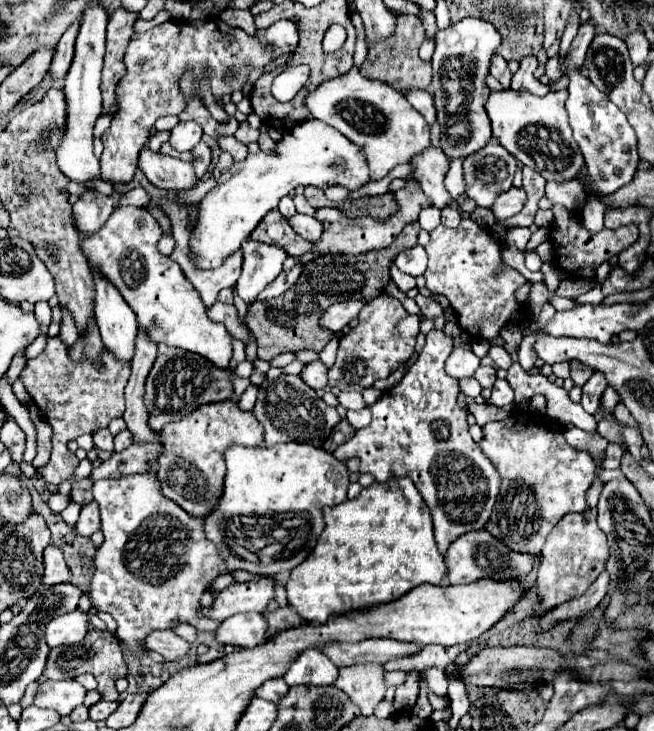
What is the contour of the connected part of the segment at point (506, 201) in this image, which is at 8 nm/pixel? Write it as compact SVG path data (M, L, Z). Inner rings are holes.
M511 187L507 193L499 195L499 199L493 203L491 211L497 221L503 221L503 219L517 215L523 209L523 201L525 201L525 191Z

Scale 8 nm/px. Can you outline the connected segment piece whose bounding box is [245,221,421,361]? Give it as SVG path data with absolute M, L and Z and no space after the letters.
M417 221L409 223L399 233L399 241L393 241L391 247L385 247L379 251L379 273L375 271L373 279L369 275L365 275L365 271L359 269L359 265L353 265L353 261L343 261L337 255L335 257L317 257L317 259L303 265L299 283L295 283L295 287L285 291L281 297L267 299L267 301L255 301L253 305L249 305L249 311L245 315L245 325L251 329L251 333L257 339L259 359L271 361L279 353L287 353L287 351L295 353L301 349L313 349L319 353L327 345L329 337L333 337L333 333L323 331L319 327L319 319L321 319L323 311L329 305L333 305L335 301L355 299L355 301L369 303L371 299L381 295L391 279L389 267L393 265L395 257L401 251L417 245L419 231L421 231L421 227Z

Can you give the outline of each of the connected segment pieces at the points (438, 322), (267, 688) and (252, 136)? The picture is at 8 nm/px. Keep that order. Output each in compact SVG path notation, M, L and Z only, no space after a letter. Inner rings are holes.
M417 295L415 301L421 307L423 317L433 317L435 329L442 330L446 324L442 307L436 301L429 299L429 297L423 297L423 295Z
M279 677L279 679L269 679L265 681L259 689L257 689L257 697L279 703L279 699L283 699L283 695L287 695L289 685Z
M247 121L239 123L239 129L235 131L235 137L241 141L241 143L251 143L251 141L257 141L259 137L259 131L257 129L251 129Z

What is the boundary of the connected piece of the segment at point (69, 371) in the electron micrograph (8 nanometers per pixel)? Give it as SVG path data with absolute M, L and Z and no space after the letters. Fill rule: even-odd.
M49 337L45 351L39 357L27 361L27 367L21 371L21 381L37 407L45 413L47 423L53 427L51 459L47 465L37 469L47 483L63 483L79 465L79 459L67 447L71 439L77 439L83 433L99 431L107 427L111 419L123 415L123 389L129 381L129 375L131 365L115 359L107 349L103 349L99 359L85 359L79 363L71 361L61 337ZM97 363L101 363L101 367L97 367Z

